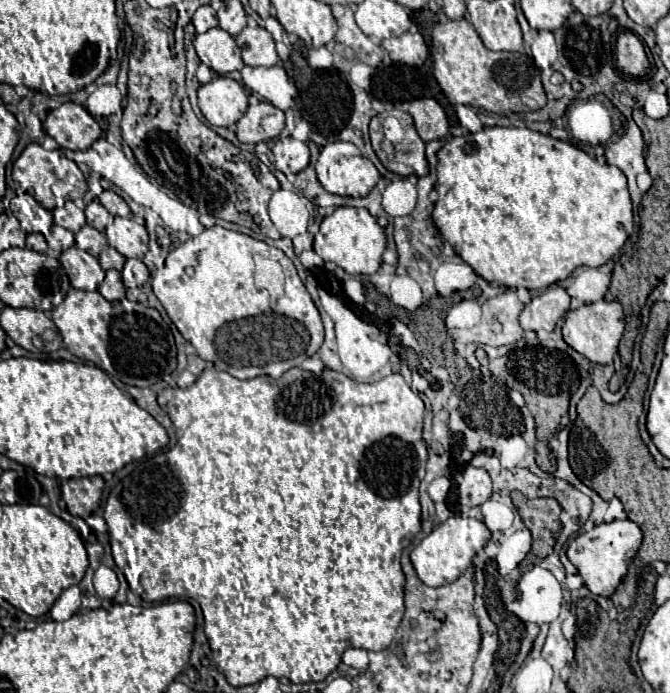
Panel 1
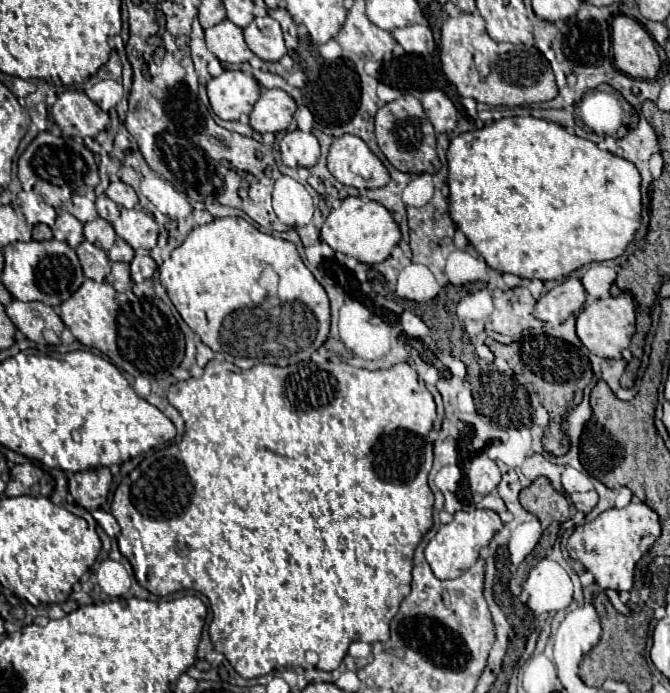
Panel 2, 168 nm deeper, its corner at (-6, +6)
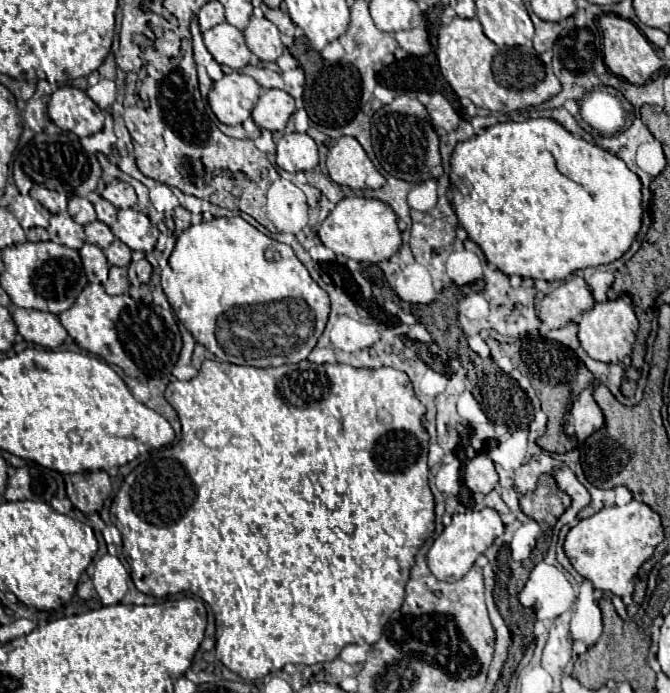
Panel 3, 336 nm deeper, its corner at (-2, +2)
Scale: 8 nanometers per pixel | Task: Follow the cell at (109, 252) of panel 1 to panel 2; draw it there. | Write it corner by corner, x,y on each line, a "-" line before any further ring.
117,239
115,245
109,251
109,259
111,261
125,261
127,263
127,261
133,259
133,249
123,239

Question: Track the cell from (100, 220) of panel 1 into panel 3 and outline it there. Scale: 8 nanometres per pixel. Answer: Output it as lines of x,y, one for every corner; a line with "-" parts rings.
99,199
95,203
95,211
97,211
97,219
103,221
105,225
113,225
117,221
117,207
111,205
109,201
105,199

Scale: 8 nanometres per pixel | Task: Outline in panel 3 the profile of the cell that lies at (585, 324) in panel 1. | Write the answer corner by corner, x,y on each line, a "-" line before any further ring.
621,295
615,301
595,303
593,309
585,311
579,319
579,341
589,357
603,363
621,363
623,357
631,355
631,347
635,343
639,321
633,311
633,303
629,295

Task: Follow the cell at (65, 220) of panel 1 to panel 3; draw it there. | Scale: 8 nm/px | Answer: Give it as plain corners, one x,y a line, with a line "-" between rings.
71,197
69,199
69,215
79,225
87,225
87,223
93,223
97,219
93,205
87,199
83,199
83,197

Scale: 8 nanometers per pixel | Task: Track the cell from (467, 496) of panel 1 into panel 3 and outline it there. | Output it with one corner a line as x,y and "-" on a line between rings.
477,453
477,457
473,457
465,467
465,485
473,493
487,495
497,487
497,483
499,483
499,477
491,457
487,453

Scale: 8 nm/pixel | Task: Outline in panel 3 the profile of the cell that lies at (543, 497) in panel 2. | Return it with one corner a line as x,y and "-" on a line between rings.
541,475
537,489
523,495
519,503
525,515
535,519
543,529
551,529
563,511
567,511
569,495
557,487
553,475

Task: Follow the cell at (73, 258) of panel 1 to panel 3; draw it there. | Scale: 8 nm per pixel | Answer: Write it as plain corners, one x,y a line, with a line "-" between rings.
85,243
79,249
79,255
81,255
89,283
105,283
107,271
109,271
109,261
107,261
105,253
97,245

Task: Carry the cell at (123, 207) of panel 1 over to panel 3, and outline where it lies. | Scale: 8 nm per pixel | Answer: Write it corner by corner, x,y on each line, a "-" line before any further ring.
113,181
105,187
105,191
101,193
109,203
113,203
117,209
129,209
137,205
137,195
135,189
129,183
123,181

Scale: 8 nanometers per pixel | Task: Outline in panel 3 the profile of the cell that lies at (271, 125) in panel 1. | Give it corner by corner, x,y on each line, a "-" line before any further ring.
267,89
261,93
259,103
253,109
253,121
261,129
283,131
293,111
295,111
295,101
289,93
281,89

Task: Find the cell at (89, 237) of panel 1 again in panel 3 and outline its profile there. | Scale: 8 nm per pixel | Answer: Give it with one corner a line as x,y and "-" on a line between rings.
99,221
85,225
85,233
87,233
87,243
99,245
101,249
107,249
111,245
111,241
115,239
111,229
105,223
99,223

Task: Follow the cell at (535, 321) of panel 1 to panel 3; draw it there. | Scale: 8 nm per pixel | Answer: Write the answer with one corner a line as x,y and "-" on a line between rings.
573,275
555,291
545,295
539,303
537,315
551,329
559,329
573,321
573,317
589,311
595,305
595,299
583,277

